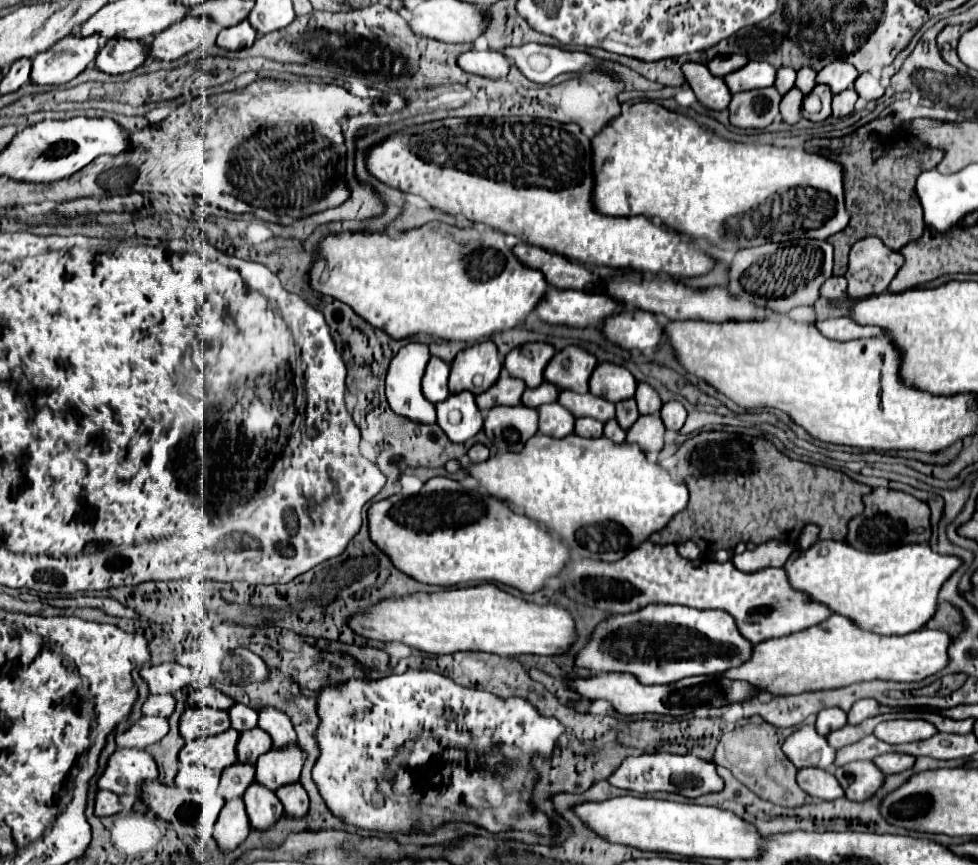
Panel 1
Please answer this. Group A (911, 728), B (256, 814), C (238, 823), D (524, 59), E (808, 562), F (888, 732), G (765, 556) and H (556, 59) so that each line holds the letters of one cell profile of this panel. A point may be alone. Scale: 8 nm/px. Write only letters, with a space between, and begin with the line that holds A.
A F
B
C
D H
E
G

